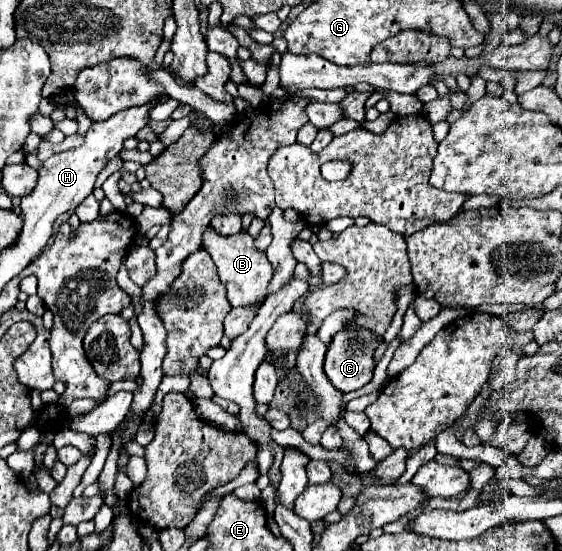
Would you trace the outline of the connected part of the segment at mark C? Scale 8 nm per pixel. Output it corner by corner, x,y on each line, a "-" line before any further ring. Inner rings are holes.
337,333
327,347
325,375
341,393
361,389
373,377
373,349
375,341
371,337
343,337
343,333

